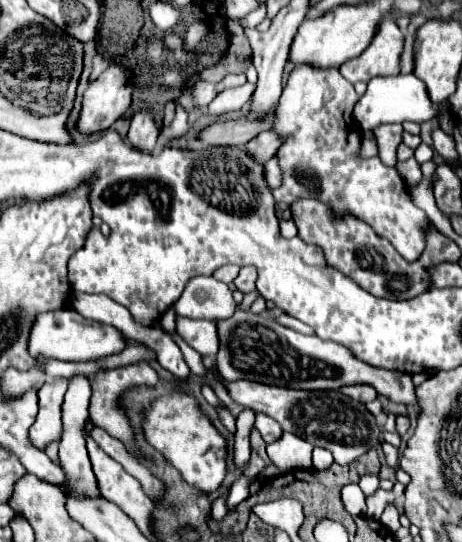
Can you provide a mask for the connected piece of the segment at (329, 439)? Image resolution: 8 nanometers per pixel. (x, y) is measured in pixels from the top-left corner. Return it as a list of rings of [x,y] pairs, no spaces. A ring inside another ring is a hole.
[[[240,379],[234,383],[224,381],[224,385],[228,387],[228,393],[236,403],[276,419],[284,431],[304,437],[314,447],[328,449],[334,461],[340,465],[348,465],[356,461],[358,457],[368,453],[368,449],[380,443],[382,429],[376,417],[366,409],[364,403],[344,397],[344,393],[340,393],[338,389],[318,389],[308,393],[304,389],[264,385],[264,383],[246,381],[246,379]]]

